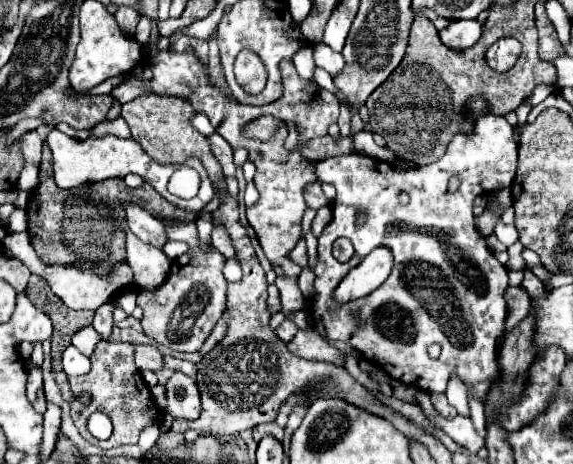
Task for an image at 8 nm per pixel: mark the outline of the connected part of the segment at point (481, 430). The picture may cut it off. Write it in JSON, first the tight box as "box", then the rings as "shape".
{"box":[469,397,485,439],"shape":[[[469,397],[469,407],[471,407],[471,421],[475,425],[475,431],[485,439],[485,411],[483,411],[483,405],[477,403],[477,399]]]}

